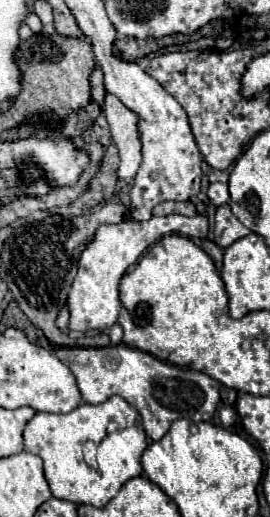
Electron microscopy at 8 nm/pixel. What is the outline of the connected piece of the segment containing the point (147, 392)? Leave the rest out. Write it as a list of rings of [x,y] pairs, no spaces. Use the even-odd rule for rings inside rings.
[[[126,344],[104,348],[56,348],[54,352],[78,380],[84,402],[102,404],[112,396],[122,396],[142,416],[146,434],[156,442],[166,434],[174,420],[210,420],[220,404],[220,382],[208,374],[166,364],[146,352]]]

